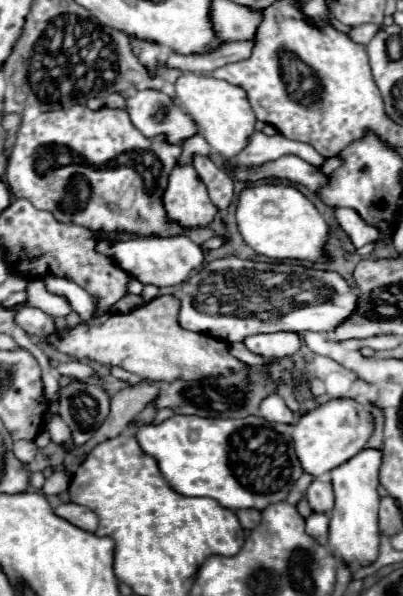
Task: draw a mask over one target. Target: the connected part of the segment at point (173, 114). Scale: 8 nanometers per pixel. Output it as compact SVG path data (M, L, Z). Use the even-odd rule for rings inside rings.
M157 89L137 91L127 99L125 109L131 123L149 139L165 135L167 143L181 145L199 131L191 115L185 113L169 95Z

